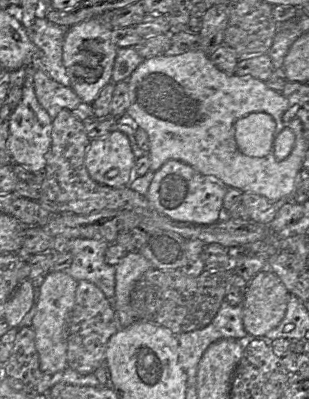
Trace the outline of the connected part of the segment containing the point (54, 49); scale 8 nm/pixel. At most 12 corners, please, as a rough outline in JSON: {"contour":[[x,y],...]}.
{"contour":[[36,17],[27,30],[37,67],[70,87],[63,43],[70,27]]}

